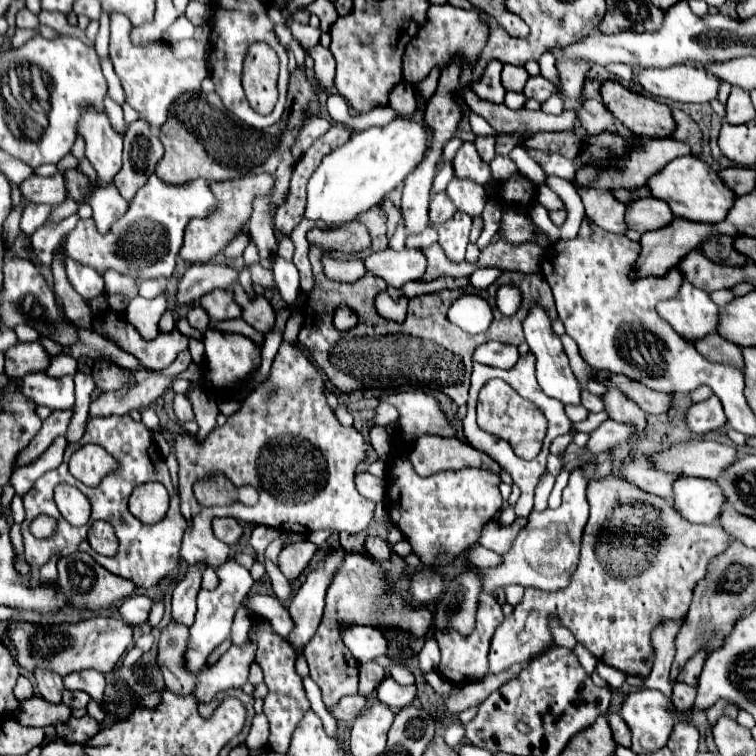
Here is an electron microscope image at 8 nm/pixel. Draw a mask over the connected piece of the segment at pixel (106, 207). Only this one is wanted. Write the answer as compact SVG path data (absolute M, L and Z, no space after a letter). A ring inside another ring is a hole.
M98 183L98 189L94 189L94 193L90 193L88 203L94 209L94 221L96 221L96 227L100 233L110 231L112 221L116 217L124 215L128 209L128 201L116 191L114 183L106 183L106 185Z

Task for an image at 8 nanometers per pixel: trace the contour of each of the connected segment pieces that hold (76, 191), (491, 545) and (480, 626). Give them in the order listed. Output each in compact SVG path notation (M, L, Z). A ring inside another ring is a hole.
M68 169L68 171L64 171L64 177L66 177L66 193L70 199L82 201L92 191L92 185L80 171Z
M492 519L488 525L482 527L478 543L496 553L504 553L506 549L510 549L510 543L520 533L522 525L526 525L526 519L516 519L512 525L506 525L506 527L500 525L498 519Z
M482 593L478 597L478 609L476 609L476 625L468 635L458 633L456 629L450 627L442 627L434 631L434 639L440 645L440 671L442 675L446 675L452 683L462 683L466 679L474 679L474 677L484 677L488 671L488 649L490 649L490 639L496 631L496 627L502 623L504 615L500 609L500 603L490 595L490 593Z

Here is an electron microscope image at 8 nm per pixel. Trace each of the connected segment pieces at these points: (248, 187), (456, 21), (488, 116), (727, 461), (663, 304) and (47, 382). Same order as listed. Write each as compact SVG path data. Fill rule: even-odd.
M250 175L250 177L240 177L232 181L220 181L220 183L210 183L210 191L214 193L218 201L218 209L214 209L212 215L202 217L202 219L192 219L186 227L184 233L184 245L180 249L180 257L188 263L206 263L210 261L216 253L220 253L234 237L236 233L248 223L250 213L252 213L252 201L256 195L268 197L274 185L272 175Z
M450 3L430 5L426 25L422 25L422 29L418 31L416 41L410 41L410 45L406 45L406 53L402 61L402 75L408 83L416 85L424 77L428 77L428 73L434 67L440 67L440 69L446 67L452 61L452 55L456 51L464 51L464 57L468 61L474 61L476 55L482 51L486 37L488 37L488 29L480 23L478 9L466 11L466 9L452 7Z
M462 87L458 95L464 99L464 103L470 107L470 111L482 115L492 129L498 133L538 133L542 131L572 131L576 127L576 115L574 111L562 111L560 115L550 115L540 111L530 111L530 109L518 109L512 111L504 103L496 105L490 101L480 99L476 93L470 91L470 87Z
M716 441L676 443L668 451L652 457L652 465L668 473L684 473L694 477L718 479L722 469L728 469L738 459L738 451Z
M682 277L678 295L658 301L656 309L676 329L676 333L682 333L688 341L694 341L718 327L718 315L714 311L718 305L706 291L690 285L686 277Z
M30 373L22 381L22 391L38 405L50 409L72 409L74 407L74 379L70 375L54 379L46 373Z

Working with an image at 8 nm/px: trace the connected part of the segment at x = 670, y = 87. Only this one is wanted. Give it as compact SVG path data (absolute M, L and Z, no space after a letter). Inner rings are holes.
M672 65L668 69L634 67L634 73L648 93L680 103L710 103L720 89L718 77L694 65Z

